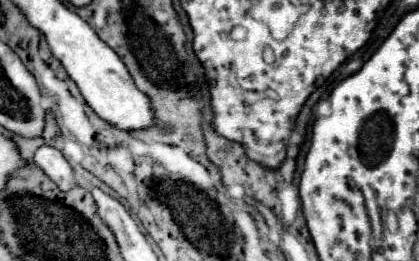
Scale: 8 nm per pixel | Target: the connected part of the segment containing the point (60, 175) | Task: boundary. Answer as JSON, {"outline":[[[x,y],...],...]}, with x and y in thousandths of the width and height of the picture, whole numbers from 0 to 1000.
{"outline":[[[100,563],[86,594],[86,632],[115,670],[124,678],[124,693],[134,693],[143,716],[167,716],[167,632],[153,609],[153,594],[129,571],[129,563]]]}

